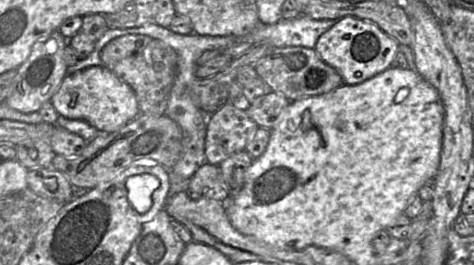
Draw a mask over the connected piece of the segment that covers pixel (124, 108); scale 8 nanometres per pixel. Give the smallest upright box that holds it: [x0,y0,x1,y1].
[50,66,139,132]

